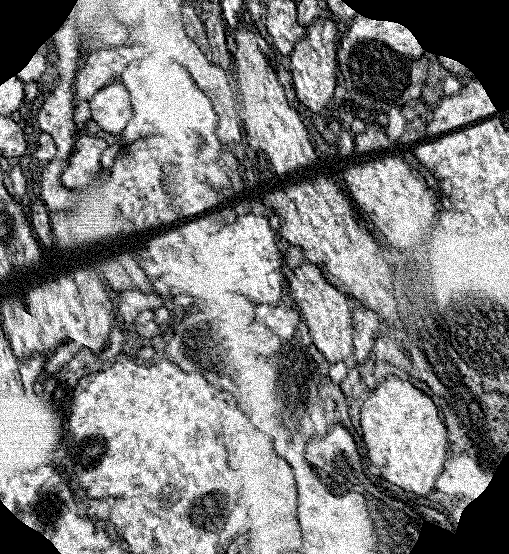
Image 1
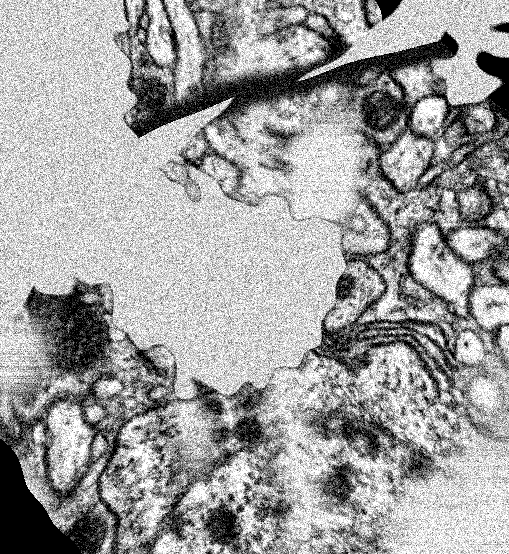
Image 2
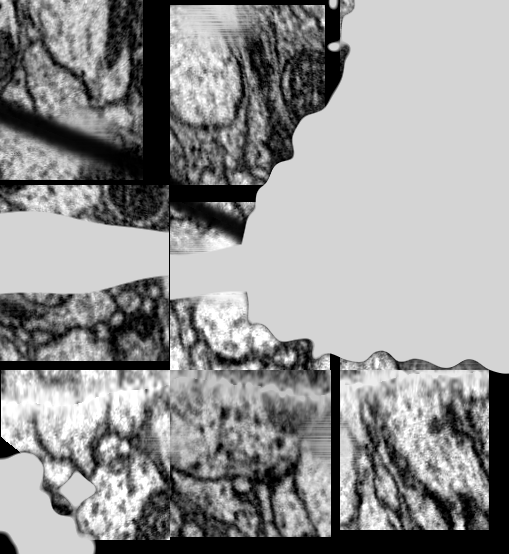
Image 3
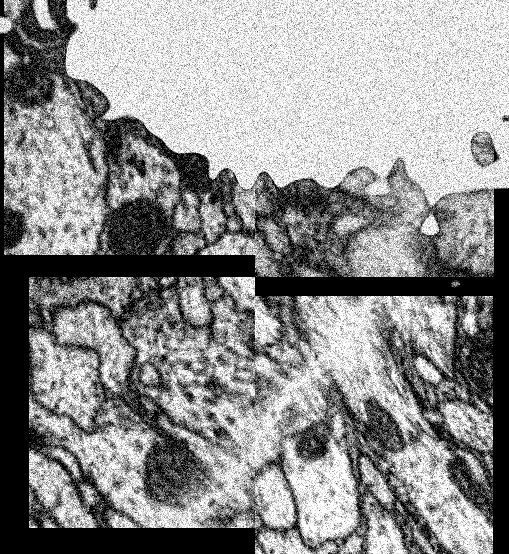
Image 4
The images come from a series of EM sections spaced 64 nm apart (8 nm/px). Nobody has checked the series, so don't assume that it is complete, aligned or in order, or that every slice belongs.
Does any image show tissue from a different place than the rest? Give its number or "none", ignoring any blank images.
2

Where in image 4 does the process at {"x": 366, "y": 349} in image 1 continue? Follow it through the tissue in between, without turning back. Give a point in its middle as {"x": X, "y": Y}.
{"x": 276, "y": 238}

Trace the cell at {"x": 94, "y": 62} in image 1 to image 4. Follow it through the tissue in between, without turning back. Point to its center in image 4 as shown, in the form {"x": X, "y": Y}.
{"x": 287, "y": 546}

